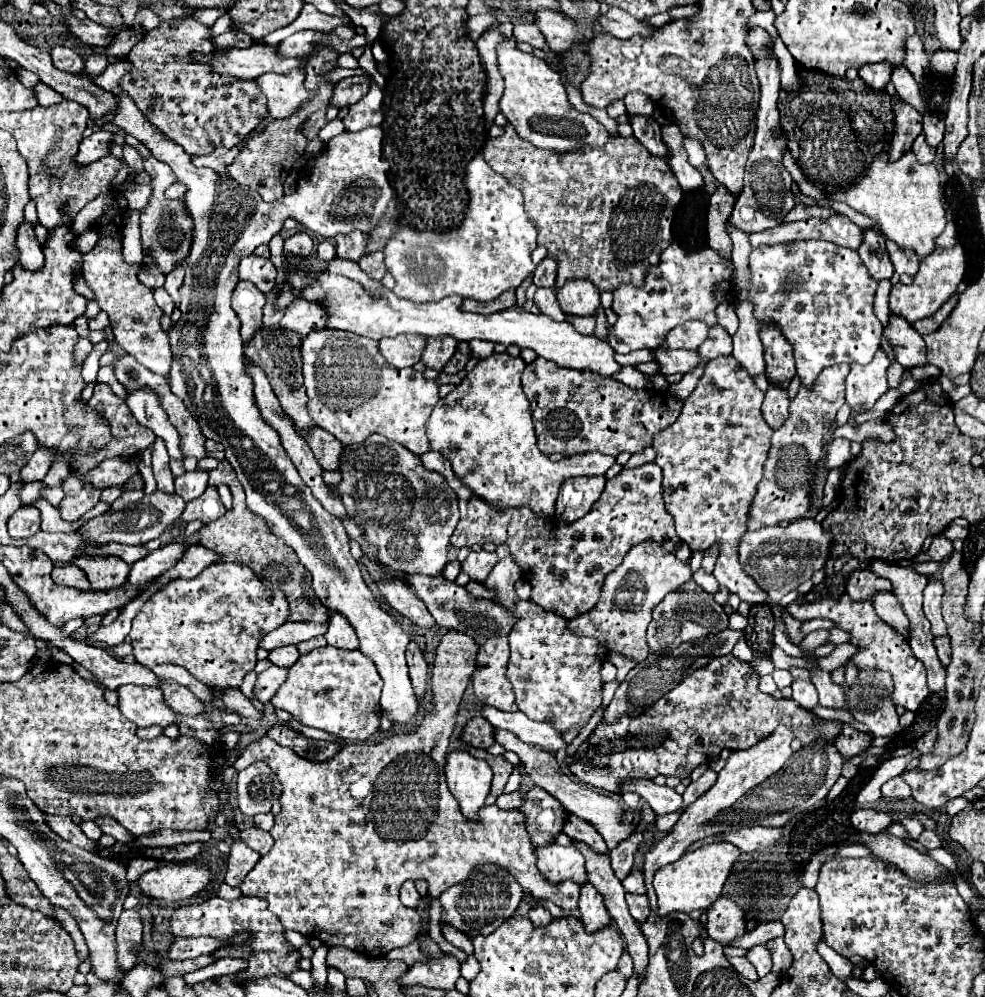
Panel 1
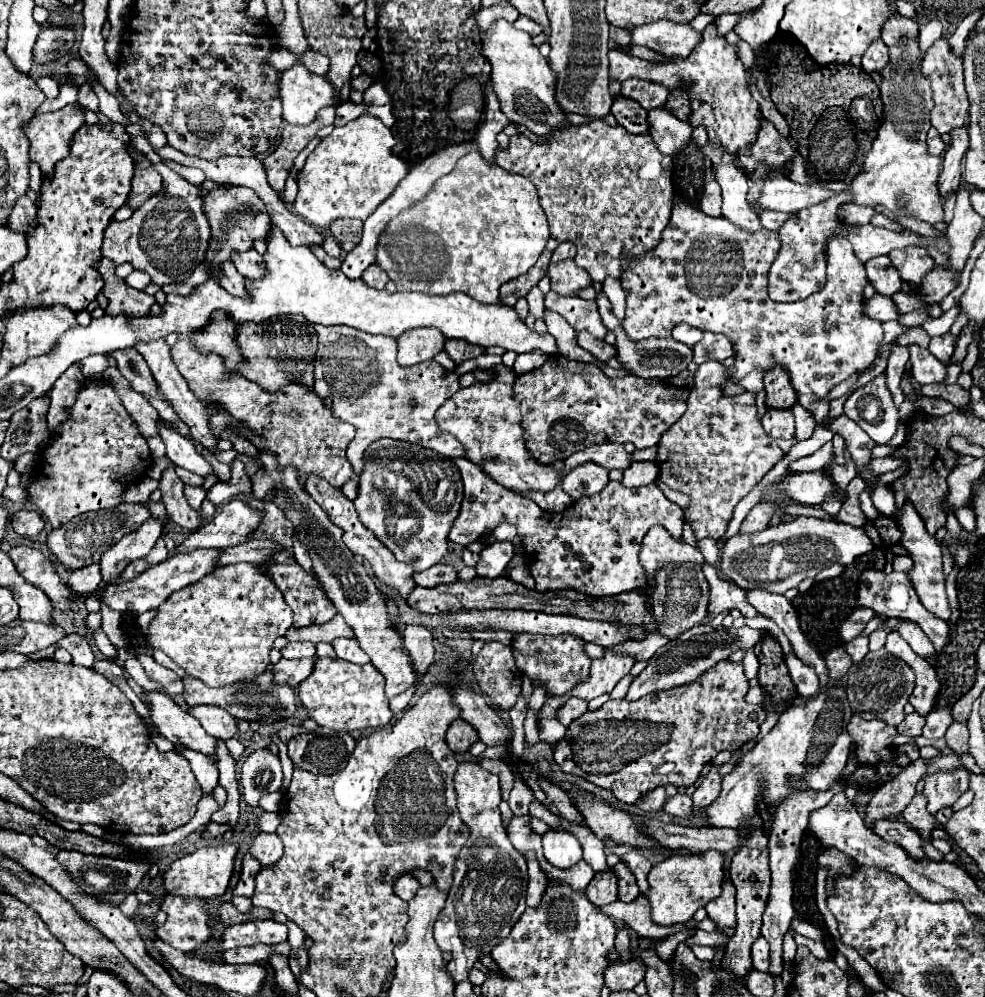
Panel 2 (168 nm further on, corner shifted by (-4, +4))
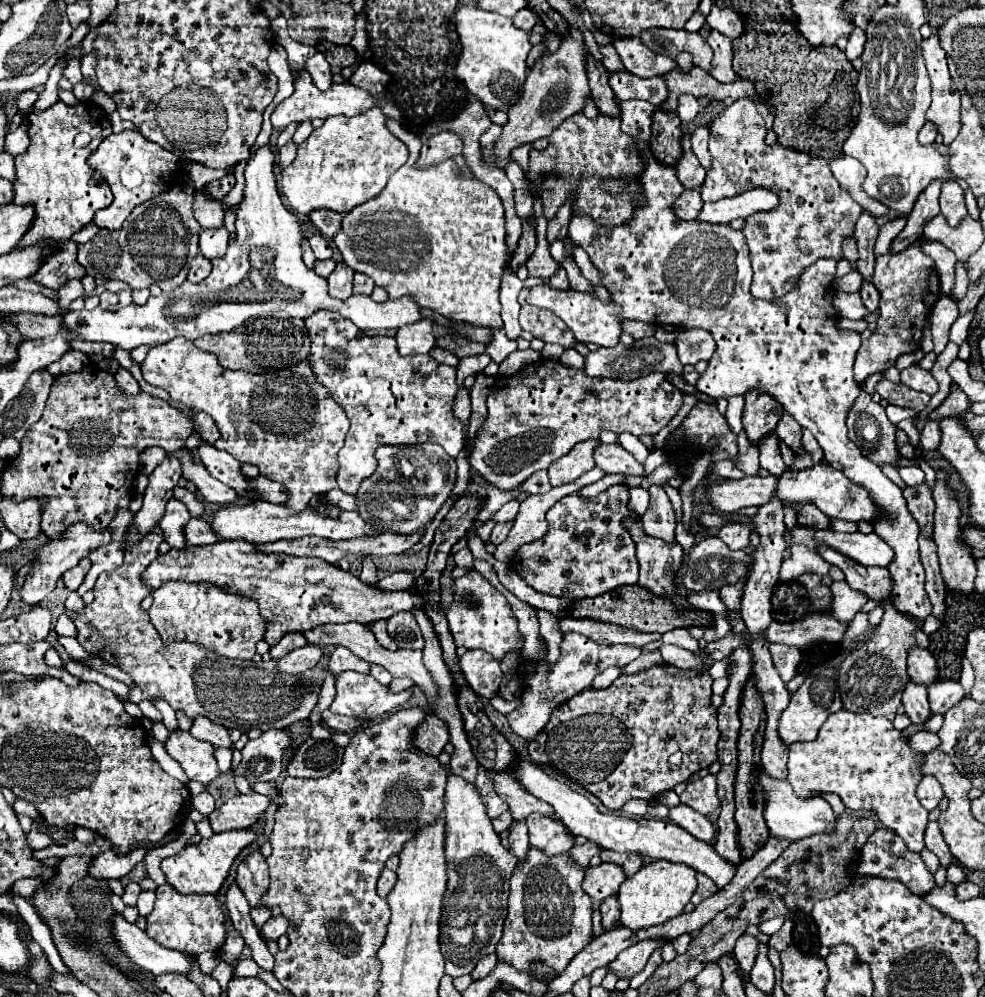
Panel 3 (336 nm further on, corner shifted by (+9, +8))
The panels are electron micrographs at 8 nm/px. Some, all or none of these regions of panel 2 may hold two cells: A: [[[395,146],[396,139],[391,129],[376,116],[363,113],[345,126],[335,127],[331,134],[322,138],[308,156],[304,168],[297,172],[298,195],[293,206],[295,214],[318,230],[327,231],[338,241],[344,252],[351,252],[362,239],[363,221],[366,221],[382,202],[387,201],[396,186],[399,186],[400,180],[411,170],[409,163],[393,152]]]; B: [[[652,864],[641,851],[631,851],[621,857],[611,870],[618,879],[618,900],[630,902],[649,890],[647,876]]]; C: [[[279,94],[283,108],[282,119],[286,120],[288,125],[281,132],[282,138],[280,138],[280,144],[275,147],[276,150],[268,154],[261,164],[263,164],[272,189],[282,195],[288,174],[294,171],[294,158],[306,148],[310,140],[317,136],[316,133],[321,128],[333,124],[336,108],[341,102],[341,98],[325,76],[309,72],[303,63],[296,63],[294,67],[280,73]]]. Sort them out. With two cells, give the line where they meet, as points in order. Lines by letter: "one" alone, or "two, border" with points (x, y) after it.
A: two, border (362, 221), (357, 218), (342, 217), (336, 219), (326, 230)
B: two, border (621, 858), (633, 873), (637, 888), (641, 892)
C: two, border (338, 102), (335, 101), (323, 107), (316, 114), (315, 118), (305, 125), (288, 124)

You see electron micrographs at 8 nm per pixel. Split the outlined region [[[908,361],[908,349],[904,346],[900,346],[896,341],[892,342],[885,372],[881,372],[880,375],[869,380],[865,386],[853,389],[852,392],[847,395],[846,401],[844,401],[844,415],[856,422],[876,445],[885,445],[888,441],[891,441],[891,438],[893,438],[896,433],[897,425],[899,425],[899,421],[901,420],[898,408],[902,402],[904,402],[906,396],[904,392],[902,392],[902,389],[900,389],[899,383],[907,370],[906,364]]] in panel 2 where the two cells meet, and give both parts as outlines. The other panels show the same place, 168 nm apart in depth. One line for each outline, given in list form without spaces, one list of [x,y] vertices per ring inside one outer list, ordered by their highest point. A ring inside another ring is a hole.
[[[896,341],[892,342],[885,372],[887,373],[888,388],[890,388],[890,392],[892,392],[892,399],[898,408],[902,402],[904,402],[904,399],[906,399],[904,392],[900,389],[899,383],[903,374],[907,370],[906,364],[908,361],[908,349],[904,346],[900,346],[900,344]]]
[[[881,372],[865,386],[853,389],[844,401],[843,412],[856,422],[876,445],[885,445],[891,441],[901,417],[887,385],[887,373]]]

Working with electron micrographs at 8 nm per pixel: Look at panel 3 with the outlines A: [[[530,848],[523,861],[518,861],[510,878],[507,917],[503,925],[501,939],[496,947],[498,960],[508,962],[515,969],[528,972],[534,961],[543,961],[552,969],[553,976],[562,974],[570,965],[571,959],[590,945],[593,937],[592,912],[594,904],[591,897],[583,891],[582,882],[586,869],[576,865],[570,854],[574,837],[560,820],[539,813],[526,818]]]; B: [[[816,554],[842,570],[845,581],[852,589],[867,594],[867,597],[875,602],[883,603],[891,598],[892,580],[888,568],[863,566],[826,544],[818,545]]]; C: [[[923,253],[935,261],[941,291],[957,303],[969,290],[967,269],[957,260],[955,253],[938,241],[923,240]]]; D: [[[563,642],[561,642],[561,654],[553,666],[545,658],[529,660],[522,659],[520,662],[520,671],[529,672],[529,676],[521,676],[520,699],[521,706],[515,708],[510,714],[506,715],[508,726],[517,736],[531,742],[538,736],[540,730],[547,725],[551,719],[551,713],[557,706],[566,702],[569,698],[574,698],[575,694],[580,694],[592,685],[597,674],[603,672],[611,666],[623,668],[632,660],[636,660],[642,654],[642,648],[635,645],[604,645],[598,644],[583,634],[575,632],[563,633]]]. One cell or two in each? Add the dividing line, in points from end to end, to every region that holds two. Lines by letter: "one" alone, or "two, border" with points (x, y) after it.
A: two, border (530, 846), (532, 845), (548, 854), (569, 852)
B: one
C: two, border (957, 260), (954, 263), (954, 285), (951, 296)
D: one

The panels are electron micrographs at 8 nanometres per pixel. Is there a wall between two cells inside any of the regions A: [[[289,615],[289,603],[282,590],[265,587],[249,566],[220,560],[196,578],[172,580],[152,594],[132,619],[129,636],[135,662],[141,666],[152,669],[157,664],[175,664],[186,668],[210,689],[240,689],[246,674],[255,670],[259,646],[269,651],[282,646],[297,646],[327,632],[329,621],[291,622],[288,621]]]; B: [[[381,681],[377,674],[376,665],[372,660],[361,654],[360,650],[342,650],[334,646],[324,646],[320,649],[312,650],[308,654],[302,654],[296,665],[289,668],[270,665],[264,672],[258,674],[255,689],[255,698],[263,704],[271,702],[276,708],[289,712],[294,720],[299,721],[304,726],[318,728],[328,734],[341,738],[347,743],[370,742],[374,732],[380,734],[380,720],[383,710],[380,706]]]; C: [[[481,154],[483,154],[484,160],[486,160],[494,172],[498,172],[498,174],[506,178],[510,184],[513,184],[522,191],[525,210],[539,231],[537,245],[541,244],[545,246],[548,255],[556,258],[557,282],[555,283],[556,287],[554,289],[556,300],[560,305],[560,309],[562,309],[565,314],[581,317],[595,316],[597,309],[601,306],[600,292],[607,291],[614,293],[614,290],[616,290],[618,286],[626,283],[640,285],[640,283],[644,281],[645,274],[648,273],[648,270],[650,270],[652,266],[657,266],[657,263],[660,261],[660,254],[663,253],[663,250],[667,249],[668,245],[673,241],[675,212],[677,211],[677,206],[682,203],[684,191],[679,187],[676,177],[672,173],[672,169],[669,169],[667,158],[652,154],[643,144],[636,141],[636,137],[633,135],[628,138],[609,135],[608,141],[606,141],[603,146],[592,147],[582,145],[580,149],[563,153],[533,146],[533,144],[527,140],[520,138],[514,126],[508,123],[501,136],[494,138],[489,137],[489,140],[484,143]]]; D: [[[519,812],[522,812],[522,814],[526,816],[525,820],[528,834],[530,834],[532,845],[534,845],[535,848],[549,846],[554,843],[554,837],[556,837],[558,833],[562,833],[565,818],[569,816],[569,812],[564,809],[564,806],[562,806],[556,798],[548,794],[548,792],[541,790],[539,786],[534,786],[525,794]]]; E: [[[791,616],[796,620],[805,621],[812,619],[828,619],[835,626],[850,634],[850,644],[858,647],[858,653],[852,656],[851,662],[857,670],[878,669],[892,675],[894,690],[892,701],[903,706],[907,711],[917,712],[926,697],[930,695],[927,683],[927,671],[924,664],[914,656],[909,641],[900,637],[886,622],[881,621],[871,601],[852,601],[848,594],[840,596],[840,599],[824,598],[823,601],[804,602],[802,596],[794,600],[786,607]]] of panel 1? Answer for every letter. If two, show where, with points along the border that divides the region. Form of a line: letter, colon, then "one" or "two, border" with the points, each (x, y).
A: two, border (287, 621), (268, 632), (261, 639), (259, 645)
B: two, border (289, 669), (286, 680), (275, 692), (271, 701)
C: two, border (556, 286), (560, 286), (567, 279), (581, 278), (588, 280), (599, 292)
D: one
E: one

